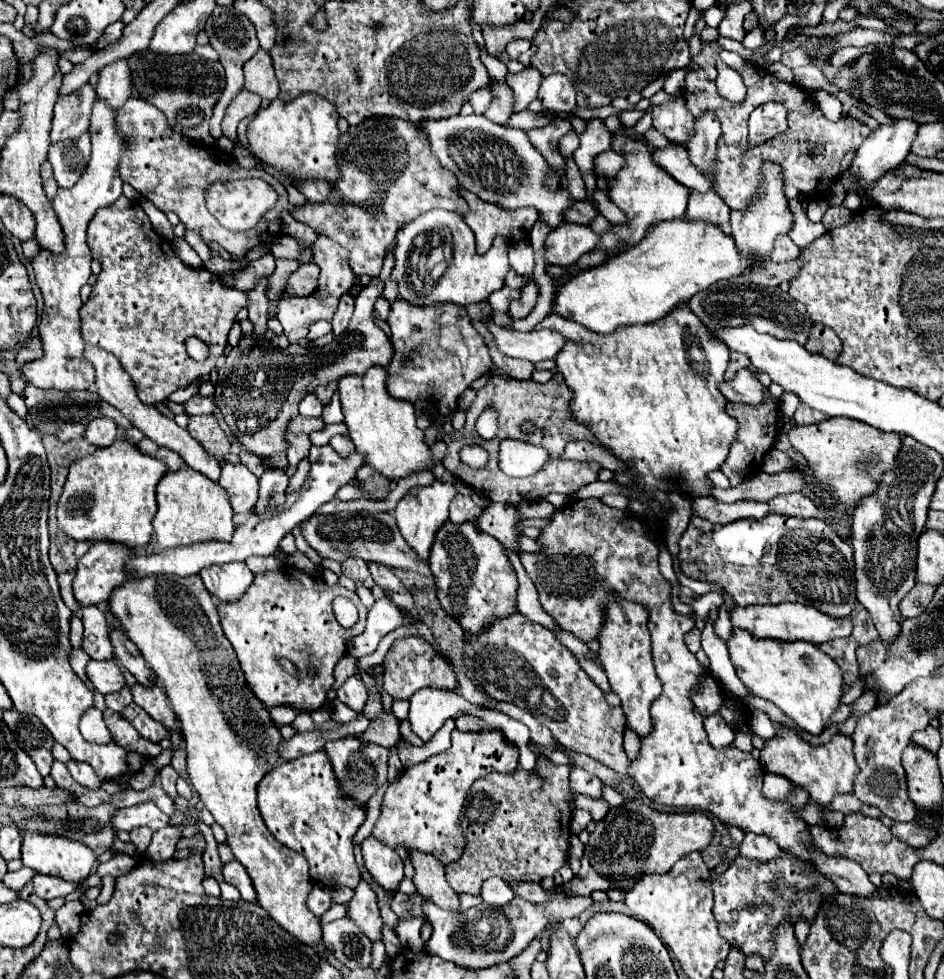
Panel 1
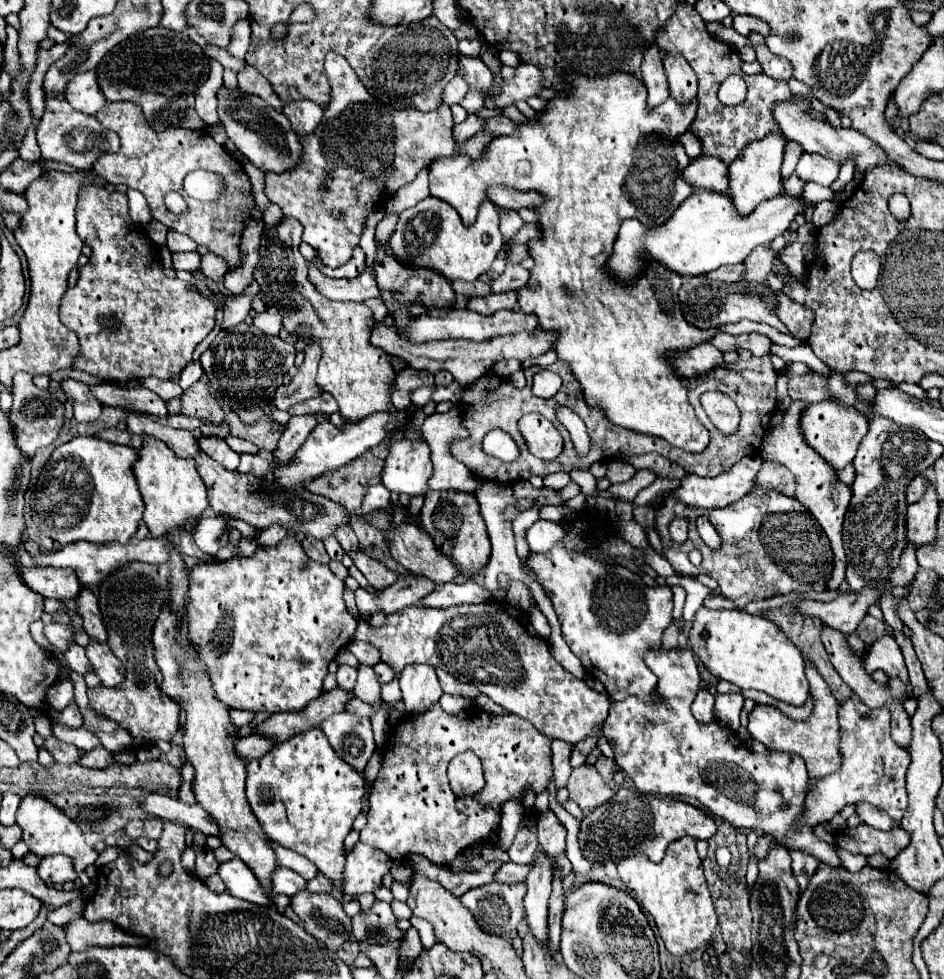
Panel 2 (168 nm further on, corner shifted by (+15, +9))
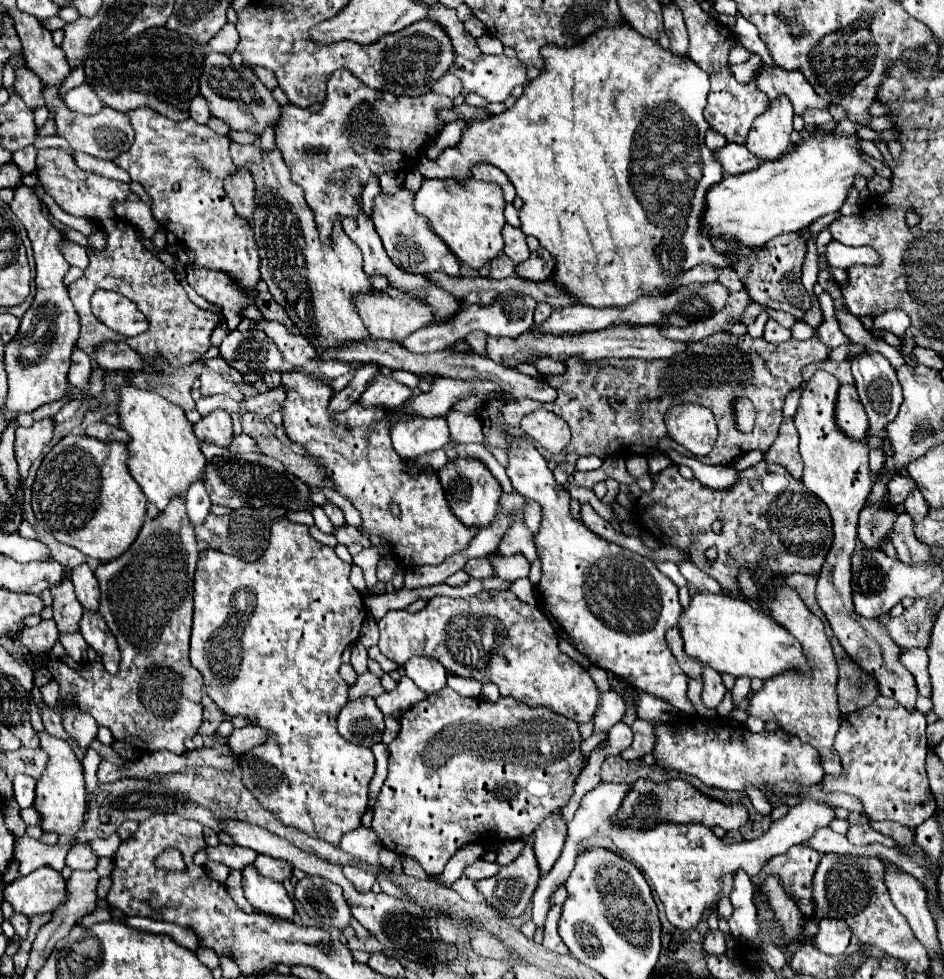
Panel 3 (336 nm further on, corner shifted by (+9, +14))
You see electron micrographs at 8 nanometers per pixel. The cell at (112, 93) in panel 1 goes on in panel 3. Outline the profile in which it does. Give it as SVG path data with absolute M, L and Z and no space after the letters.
M81 84L73 90L69 90L65 94L65 104L67 104L67 108L71 108L79 114L97 114L103 108L99 96L95 96L95 92L91 90L89 84Z

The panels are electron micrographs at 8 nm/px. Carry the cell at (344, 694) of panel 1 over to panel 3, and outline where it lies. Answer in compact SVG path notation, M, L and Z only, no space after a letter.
M355 642L351 646L351 664L357 670L357 674L367 672L367 648L361 642Z

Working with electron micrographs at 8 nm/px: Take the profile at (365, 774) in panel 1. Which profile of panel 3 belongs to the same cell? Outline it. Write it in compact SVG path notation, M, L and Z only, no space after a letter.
M363 696L359 700L351 700L339 712L339 734L353 744L373 746L381 742L385 722L383 712L375 704L375 698Z

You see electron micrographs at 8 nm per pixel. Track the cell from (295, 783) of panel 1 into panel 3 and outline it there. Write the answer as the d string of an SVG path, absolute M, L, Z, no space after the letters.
M279 516L275 522L271 522L271 542L261 560L255 564L243 562L235 556L227 556L219 550L213 548L203 548L199 554L197 562L197 572L195 572L195 616L193 616L193 634L191 634L191 664L201 672L205 688L209 698L219 706L219 710L227 716L243 716L253 724L259 724L261 728L267 730L267 740L259 746L255 746L251 752L245 752L239 760L239 766L243 770L243 784L253 792L253 796L267 808L271 810L281 822L289 826L301 828L305 834L313 838L327 840L331 844L339 844L341 836L349 830L355 830L361 826L361 816L365 814L367 802L369 802L369 782L375 774L375 756L371 748L363 748L359 744L351 744L343 740L337 732L337 714L341 708L347 704L347 682L339 676L339 666L341 666L341 654L343 650L353 644L359 636L361 624L367 616L365 604L361 594L351 586L349 582L349 564L343 562L333 548L317 542L309 534L309 526L291 522L287 516Z

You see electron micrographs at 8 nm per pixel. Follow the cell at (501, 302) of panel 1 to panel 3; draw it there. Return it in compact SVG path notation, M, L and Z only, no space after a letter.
M539 248L531 252L531 256L517 266L517 276L527 280L547 280L551 276L551 268L555 266L555 260L551 260L551 254L545 248Z

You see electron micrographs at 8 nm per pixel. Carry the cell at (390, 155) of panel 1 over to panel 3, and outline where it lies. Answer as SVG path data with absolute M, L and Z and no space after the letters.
M337 70L327 82L327 94L319 112L309 112L307 108L299 108L295 104L283 106L283 120L277 124L275 144L283 152L283 158L291 170L291 176L305 190L305 200L315 212L317 228L321 240L331 244L333 220L339 214L341 218L357 216L357 198L363 190L369 174L383 174L387 170L407 172L417 166L423 156L423 148L429 138L435 138L445 126L437 118L437 108L453 108L453 100L435 92L427 92L423 96L395 96L385 90L373 90L365 86L357 76L349 70Z

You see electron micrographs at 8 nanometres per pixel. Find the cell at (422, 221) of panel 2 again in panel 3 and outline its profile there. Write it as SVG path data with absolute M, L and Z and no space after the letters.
M467 178L465 182L459 180L423 180L419 192L415 194L415 212L423 214L429 222L431 228L437 232L437 236L443 238L443 242L451 248L451 252L455 252L455 256L469 264L471 268L481 268L483 264L491 262L493 258L497 258L503 250L503 236L501 230L505 226L505 198L503 198L503 190L497 188L497 184L483 184L475 178Z

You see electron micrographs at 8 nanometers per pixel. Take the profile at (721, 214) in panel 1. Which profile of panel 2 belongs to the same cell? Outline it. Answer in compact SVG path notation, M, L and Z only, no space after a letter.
M703 155L689 163L689 167L683 171L683 179L695 189L725 193L729 175L727 175L727 165L723 161L711 155Z

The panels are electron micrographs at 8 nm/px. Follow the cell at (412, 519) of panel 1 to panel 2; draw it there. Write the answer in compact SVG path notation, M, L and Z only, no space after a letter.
M401 439L391 445L381 477L383 485L391 493L405 493L407 497L425 497L429 493L429 477L431 459L429 445L425 441Z

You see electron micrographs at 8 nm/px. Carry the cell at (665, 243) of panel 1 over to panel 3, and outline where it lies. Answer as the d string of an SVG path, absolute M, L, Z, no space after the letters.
M823 134L823 136L807 136L801 142L793 144L793 148L783 156L783 160L767 160L759 168L739 174L739 176L725 176L717 186L713 186L707 192L707 208L703 216L703 224L709 228L709 236L721 236L723 240L741 242L747 246L763 246L771 238L785 234L785 232L797 232L809 224L813 224L817 218L837 212L847 194L849 188L855 182L855 176L873 178L875 168L865 162L865 150L859 144L859 136L835 136L835 134Z

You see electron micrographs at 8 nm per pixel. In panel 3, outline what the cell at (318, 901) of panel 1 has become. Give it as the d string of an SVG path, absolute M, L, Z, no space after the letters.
M259 854L255 860L253 860L253 866L257 868L257 872L265 878L271 878L271 880L279 880L279 882L285 882L287 878L291 878L291 866L283 860L277 860L277 858L271 858L271 856L263 856Z

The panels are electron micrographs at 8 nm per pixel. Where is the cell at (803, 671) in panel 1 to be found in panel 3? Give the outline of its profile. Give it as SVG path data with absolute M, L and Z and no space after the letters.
M697 592L691 598L689 608L683 610L679 618L679 630L687 656L697 658L703 666L721 674L761 680L769 680L787 670L797 670L807 676L811 674L801 644L795 640L795 636L791 636L783 626L773 622L763 610L755 608L747 600L725 594Z

